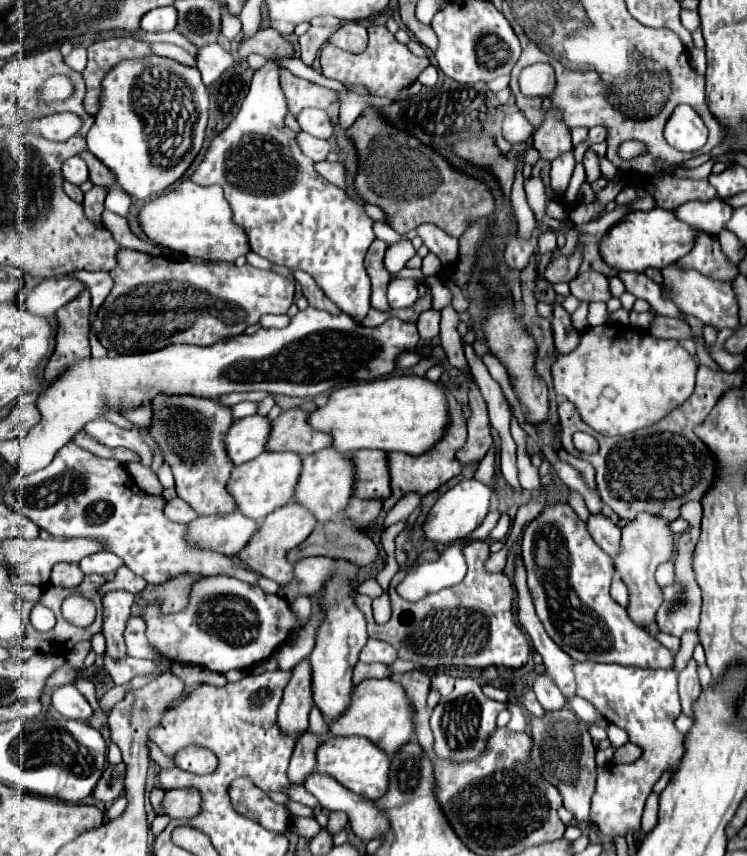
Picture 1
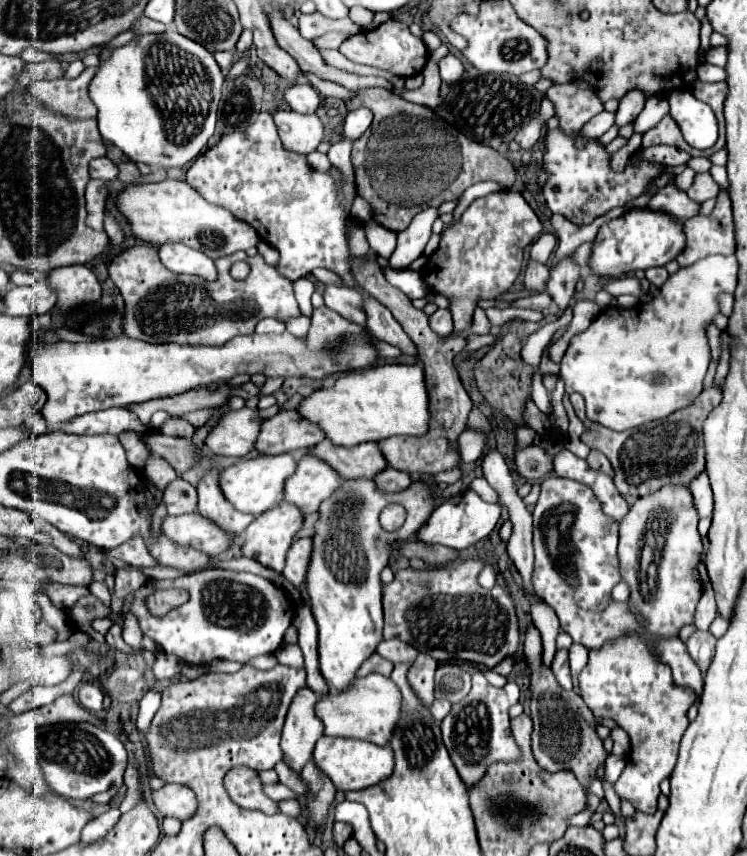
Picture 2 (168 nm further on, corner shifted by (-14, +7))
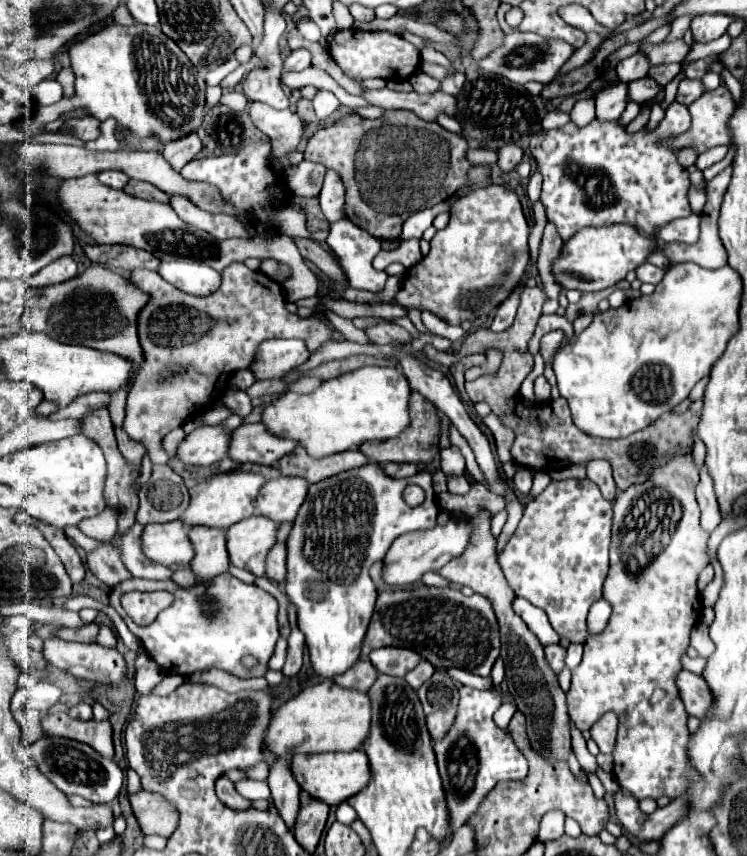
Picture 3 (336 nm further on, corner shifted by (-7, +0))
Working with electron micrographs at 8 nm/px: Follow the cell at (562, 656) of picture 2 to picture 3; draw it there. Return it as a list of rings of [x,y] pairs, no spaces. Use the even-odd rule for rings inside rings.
[[[556,644],[556,646],[546,646],[544,648],[544,654],[546,654],[546,662],[550,664],[550,668],[554,670],[554,674],[558,676],[562,672],[562,668],[564,668],[566,650],[560,644]]]

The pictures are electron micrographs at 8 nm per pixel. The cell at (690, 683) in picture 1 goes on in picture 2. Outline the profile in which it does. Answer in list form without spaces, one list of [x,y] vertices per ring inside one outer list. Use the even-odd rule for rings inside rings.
[[[695,631],[687,641],[687,649],[695,663],[701,667],[701,671],[705,673],[715,653],[715,637],[709,631]]]

